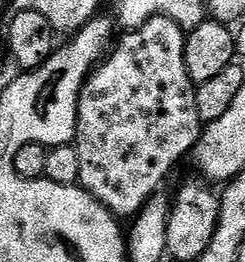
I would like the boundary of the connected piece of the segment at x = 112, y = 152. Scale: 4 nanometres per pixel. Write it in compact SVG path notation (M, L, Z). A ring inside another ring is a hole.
M155 16L150 18L141 28L134 28L123 33L124 37L115 41L114 47L104 57L103 61L92 70L88 81L84 83L84 89L80 95L80 101L76 107L78 122L76 123L76 138L74 147L78 154L78 170L80 171L79 187L85 188L87 192L96 199L106 210L110 210L117 218L134 218L147 205L153 196L161 191L164 179L172 172L172 167L180 159L187 157L192 149L200 141L202 125L198 118L198 106L196 105L196 85L192 83L190 74L186 74L186 58L184 57L185 29L178 26L168 16Z

